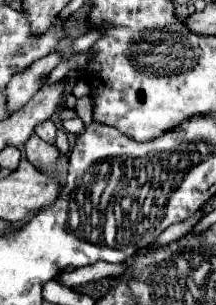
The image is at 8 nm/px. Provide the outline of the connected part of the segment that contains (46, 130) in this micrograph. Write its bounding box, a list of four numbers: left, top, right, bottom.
[35,119,57,143]

